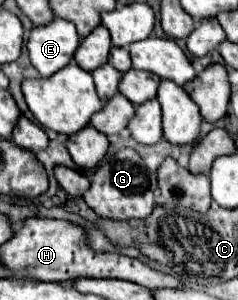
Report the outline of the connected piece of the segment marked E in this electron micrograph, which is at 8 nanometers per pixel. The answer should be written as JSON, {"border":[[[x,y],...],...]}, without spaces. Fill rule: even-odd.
{"border":[[[56,16],[54,22],[32,28],[26,48],[32,66],[42,78],[48,78],[72,62],[78,42],[74,24]]]}

